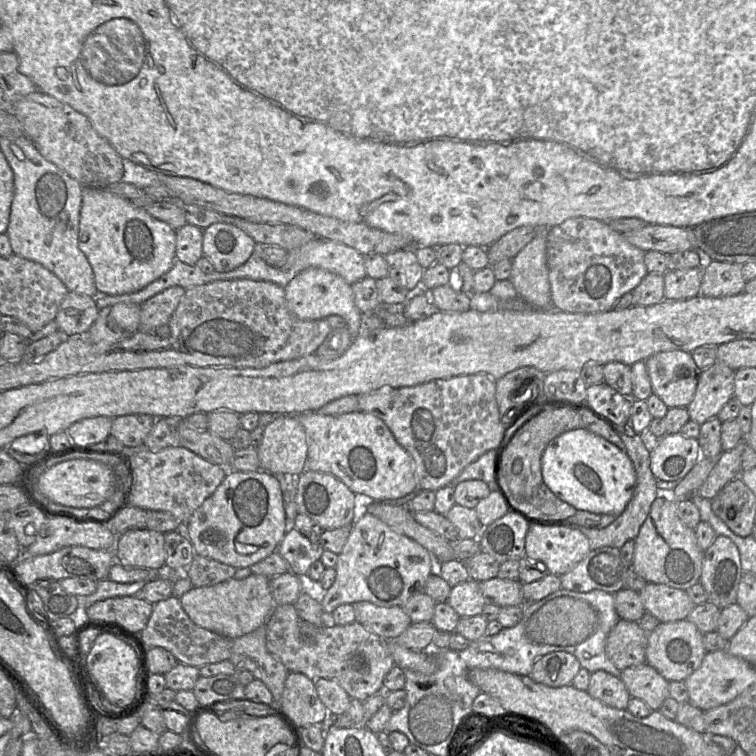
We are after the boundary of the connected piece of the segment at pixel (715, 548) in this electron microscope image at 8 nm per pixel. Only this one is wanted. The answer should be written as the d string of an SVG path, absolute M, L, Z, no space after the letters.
M716 535L704 551L699 578L699 583L707 594L707 601L720 609L735 603L742 575L737 546L730 538Z

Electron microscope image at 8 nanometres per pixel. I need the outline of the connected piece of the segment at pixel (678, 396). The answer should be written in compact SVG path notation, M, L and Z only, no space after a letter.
M659 352L645 360L652 393L668 408L687 407L692 401L701 370L691 352Z

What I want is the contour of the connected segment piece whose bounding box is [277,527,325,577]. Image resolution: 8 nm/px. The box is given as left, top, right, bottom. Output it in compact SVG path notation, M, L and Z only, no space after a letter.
M289 527L277 552L289 563L290 572L307 577L310 566L320 560L324 550L320 543L312 543L295 527Z

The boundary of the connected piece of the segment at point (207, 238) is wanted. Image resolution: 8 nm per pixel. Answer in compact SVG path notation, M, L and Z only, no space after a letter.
M217 222L203 230L202 250L216 272L229 272L249 260L256 242L235 225Z

